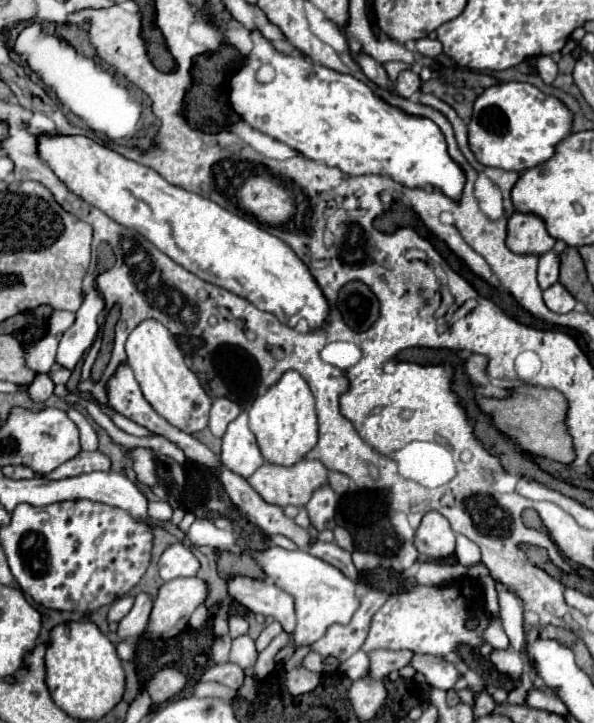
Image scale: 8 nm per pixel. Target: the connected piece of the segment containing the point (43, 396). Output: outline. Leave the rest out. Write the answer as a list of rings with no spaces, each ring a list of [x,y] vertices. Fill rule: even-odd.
[[[38,373],[36,379],[32,381],[32,385],[28,387],[28,395],[30,395],[32,401],[36,401],[36,403],[46,401],[52,393],[54,393],[54,381],[50,379],[48,373]]]

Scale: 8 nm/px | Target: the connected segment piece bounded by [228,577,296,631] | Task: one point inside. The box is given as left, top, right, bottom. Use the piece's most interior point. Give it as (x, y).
(262, 597)

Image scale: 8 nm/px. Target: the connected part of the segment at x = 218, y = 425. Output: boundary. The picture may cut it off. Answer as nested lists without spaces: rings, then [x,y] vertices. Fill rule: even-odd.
[[[216,397],[212,401],[212,409],[210,409],[210,431],[216,435],[216,437],[222,437],[228,423],[232,419],[238,417],[238,413],[242,411],[240,403],[234,401],[234,399],[228,399],[228,397]]]

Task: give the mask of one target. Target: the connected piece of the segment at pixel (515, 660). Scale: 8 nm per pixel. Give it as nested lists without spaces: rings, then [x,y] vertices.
[[[494,649],[492,655],[490,655],[490,661],[494,663],[494,667],[496,667],[500,673],[508,675],[508,677],[514,679],[514,681],[518,681],[520,675],[524,673],[524,659],[522,659],[520,653],[514,651],[514,649],[504,649],[504,651]]]

